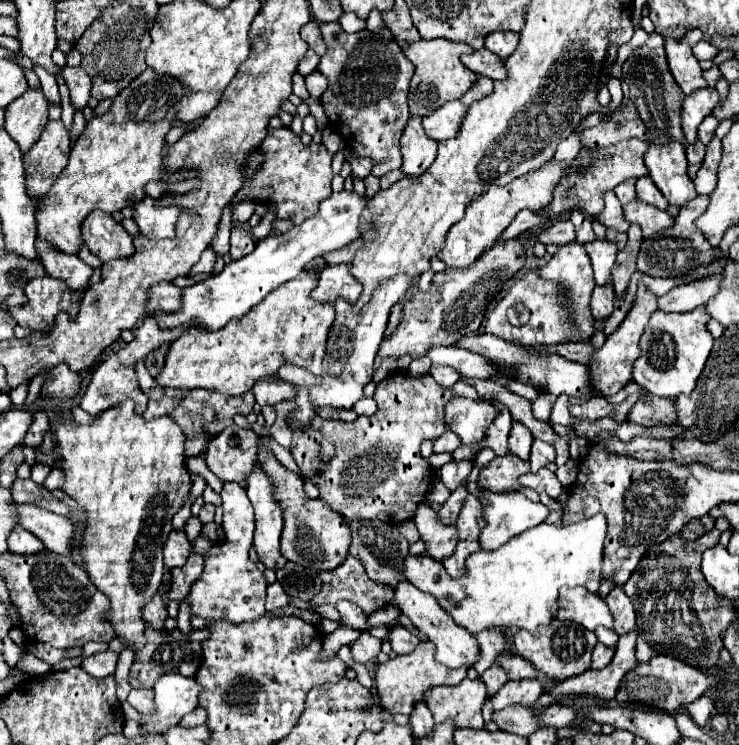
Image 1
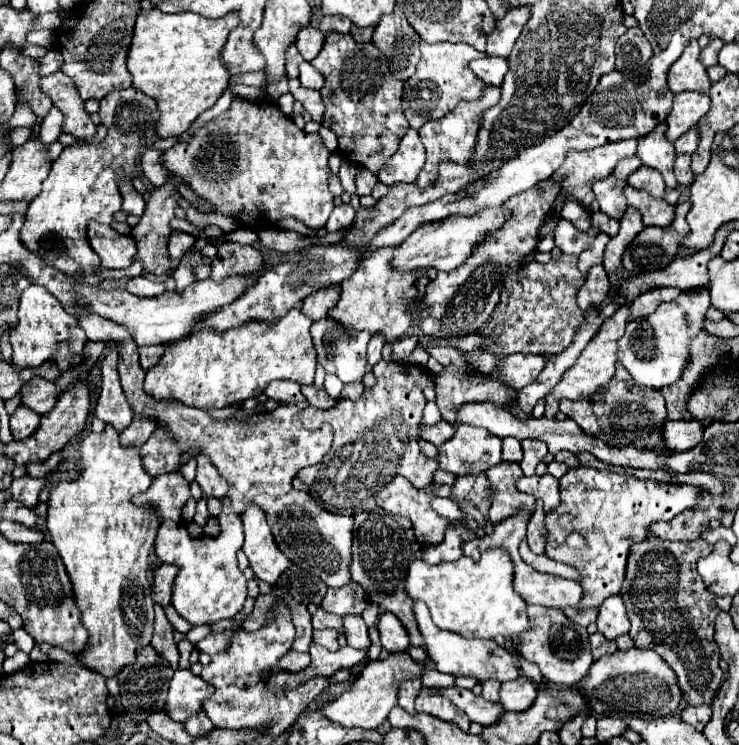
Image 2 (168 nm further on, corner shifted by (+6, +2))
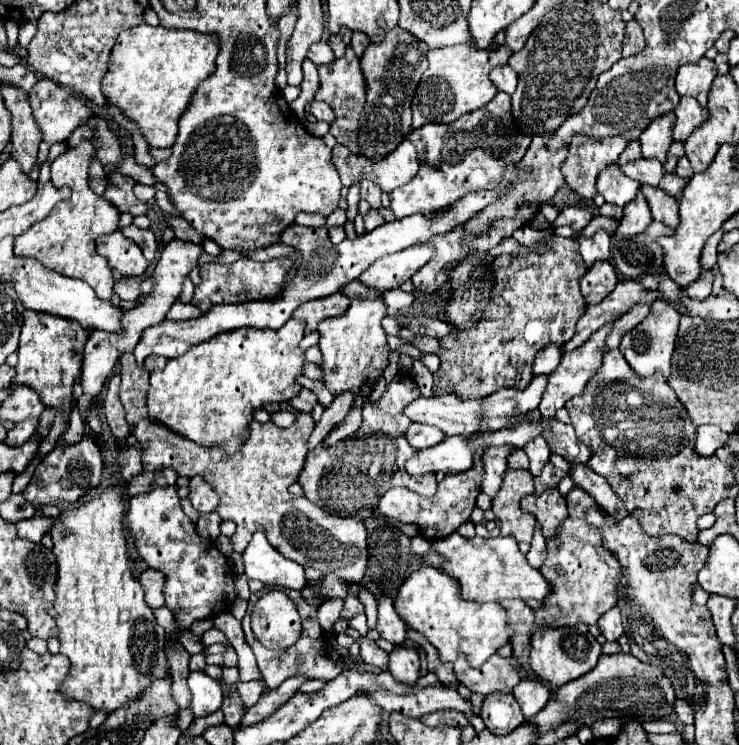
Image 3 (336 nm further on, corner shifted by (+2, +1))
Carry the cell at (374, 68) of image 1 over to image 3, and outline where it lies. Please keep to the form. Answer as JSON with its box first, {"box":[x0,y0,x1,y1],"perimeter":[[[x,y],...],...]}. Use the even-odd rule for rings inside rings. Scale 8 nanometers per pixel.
{"box":[316,46,366,156],"perimeter":[[[348,46],[342,58],[336,58],[326,66],[318,66],[318,74],[320,74],[320,90],[316,92],[316,100],[326,102],[336,114],[336,120],[330,122],[330,134],[336,138],[338,144],[344,144],[352,154],[360,156],[362,152],[358,146],[358,120],[366,104],[366,80],[360,68],[360,58],[354,54],[352,46]]]}

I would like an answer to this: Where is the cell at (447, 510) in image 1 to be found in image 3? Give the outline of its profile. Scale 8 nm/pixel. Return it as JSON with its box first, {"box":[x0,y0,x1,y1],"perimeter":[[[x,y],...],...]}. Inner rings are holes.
{"box":[482,448,514,498],"perimeter":[[[490,448],[484,452],[482,462],[484,462],[484,478],[482,478],[482,492],[486,492],[490,498],[494,498],[500,490],[502,476],[506,470],[506,458],[514,448]]]}

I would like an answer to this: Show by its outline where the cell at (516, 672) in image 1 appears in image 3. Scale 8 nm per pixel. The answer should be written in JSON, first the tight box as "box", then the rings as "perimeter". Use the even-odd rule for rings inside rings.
{"box":[454,654,520,694],"perimeter":[[[462,654],[454,660],[454,674],[460,684],[468,686],[472,692],[490,694],[490,692],[512,692],[512,688],[520,682],[520,672],[512,664],[510,658],[502,658],[494,654],[480,668],[470,666]]]}

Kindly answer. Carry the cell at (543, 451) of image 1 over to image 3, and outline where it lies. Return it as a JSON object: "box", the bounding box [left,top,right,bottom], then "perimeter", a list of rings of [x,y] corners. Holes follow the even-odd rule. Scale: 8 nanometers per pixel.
{"box":[524,436,550,476],"perimeter":[[[542,436],[530,440],[530,442],[524,446],[524,452],[526,452],[528,458],[530,458],[530,468],[528,468],[528,470],[532,472],[532,476],[538,476],[540,470],[542,470],[542,466],[544,466],[544,464],[548,462],[548,458],[550,458],[550,448],[548,448],[546,440],[544,440]]]}

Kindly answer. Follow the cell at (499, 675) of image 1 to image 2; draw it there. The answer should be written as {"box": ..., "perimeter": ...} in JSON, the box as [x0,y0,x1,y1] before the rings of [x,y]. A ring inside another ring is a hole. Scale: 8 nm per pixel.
{"box":[482,681,500,703],"perimeter":[[[486,681],[482,683],[482,697],[486,701],[492,701],[492,703],[498,703],[500,701],[500,681]]]}

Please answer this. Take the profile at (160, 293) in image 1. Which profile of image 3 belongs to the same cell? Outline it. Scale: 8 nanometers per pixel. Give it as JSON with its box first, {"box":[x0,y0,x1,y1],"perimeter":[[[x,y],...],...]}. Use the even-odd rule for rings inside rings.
{"box":[114,278,140,302],"perimeter":[[[120,278],[114,286],[116,294],[120,296],[120,300],[130,300],[136,302],[140,296],[140,282],[136,278]]]}

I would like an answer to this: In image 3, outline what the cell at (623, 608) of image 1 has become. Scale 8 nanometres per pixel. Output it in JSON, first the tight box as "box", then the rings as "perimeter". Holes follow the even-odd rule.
{"box":[598,606,624,640],"perimeter":[[[618,606],[610,608],[600,620],[598,620],[598,628],[602,632],[602,636],[606,640],[618,640],[624,634],[624,624],[622,624],[622,616]]]}

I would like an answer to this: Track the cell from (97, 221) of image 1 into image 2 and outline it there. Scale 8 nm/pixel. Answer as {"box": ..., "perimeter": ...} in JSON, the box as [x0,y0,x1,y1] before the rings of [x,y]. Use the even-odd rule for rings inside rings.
{"box":[88,221,138,269],"perimeter":[[[90,221],[88,239],[96,255],[102,259],[104,269],[124,269],[132,265],[138,253],[136,241],[132,237],[124,237],[110,225],[102,225],[98,221]]]}

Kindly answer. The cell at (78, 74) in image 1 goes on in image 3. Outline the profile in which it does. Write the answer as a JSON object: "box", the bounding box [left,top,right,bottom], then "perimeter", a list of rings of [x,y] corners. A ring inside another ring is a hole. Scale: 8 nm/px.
{"box":[30,78,94,144],"perimeter":[[[46,78],[38,80],[30,90],[30,104],[48,144],[64,142],[78,126],[94,116],[86,102]]]}

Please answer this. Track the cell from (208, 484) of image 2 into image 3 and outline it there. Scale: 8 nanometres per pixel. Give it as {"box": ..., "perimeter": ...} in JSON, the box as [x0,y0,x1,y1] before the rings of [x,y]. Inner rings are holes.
{"box":[190,476,220,512],"perimeter":[[[194,476],[190,480],[190,500],[198,512],[214,512],[218,508],[220,494],[206,484],[202,476]]]}

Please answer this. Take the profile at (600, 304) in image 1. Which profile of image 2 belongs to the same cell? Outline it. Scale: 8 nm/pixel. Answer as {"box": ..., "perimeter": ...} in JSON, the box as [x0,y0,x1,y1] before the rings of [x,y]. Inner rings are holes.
{"box":[578,265,610,311],"perimeter":[[[594,265],[588,271],[582,287],[578,289],[578,307],[582,311],[586,311],[590,307],[598,307],[606,301],[608,293],[610,293],[610,281],[608,281],[608,275],[606,275],[604,267]]]}

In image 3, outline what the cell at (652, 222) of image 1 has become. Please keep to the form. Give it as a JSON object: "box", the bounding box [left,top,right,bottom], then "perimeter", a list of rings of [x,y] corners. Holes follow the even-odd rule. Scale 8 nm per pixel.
{"box":[640,186,680,228],"perimeter":[[[642,186],[640,192],[644,194],[650,210],[652,210],[652,218],[676,228],[680,224],[680,216],[678,216],[678,202],[676,198],[668,196],[666,192],[662,192],[660,188],[652,188],[652,186]]]}

